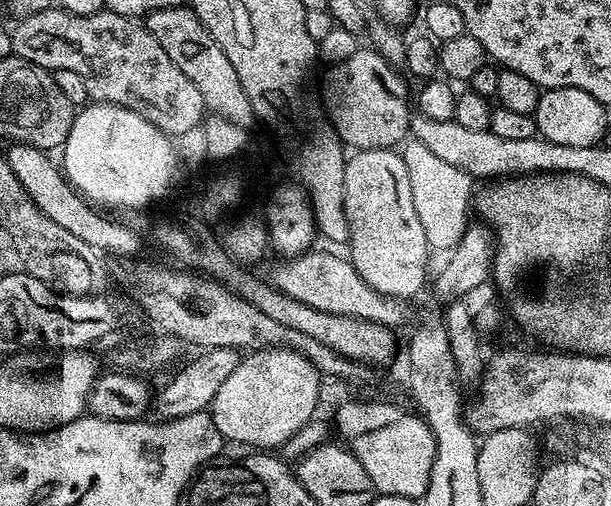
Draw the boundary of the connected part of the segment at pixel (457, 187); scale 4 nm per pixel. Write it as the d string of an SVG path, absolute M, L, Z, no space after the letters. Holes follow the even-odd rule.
M409 139L402 148L401 156L408 170L412 202L416 214L427 236L429 247L433 250L452 251L459 244L459 240L467 230L466 214L474 198L472 184L474 178L466 172L452 166L437 157L416 139ZM405 147L405 148L404 148Z

